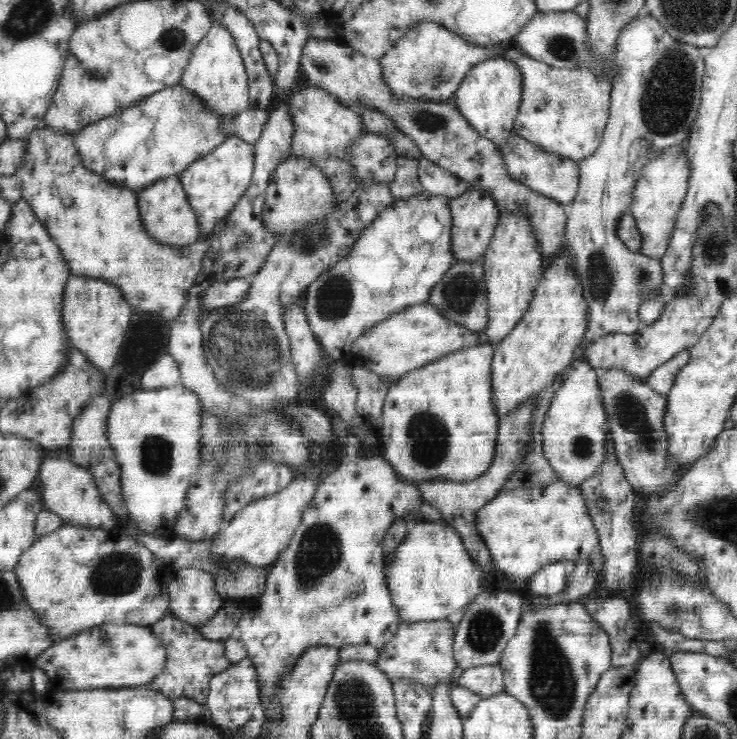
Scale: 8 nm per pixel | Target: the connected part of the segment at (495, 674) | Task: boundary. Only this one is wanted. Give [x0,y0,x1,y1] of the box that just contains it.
[455,665,505,698]

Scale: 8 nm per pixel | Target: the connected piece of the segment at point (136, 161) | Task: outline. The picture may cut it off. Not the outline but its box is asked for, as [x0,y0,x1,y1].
[75,84,268,192]

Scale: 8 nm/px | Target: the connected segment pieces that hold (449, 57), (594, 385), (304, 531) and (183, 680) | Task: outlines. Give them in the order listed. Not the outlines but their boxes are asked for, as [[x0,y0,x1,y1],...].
[[379,21,500,103],[541,357,607,486],[236,434,422,722],[150,614,232,704]]

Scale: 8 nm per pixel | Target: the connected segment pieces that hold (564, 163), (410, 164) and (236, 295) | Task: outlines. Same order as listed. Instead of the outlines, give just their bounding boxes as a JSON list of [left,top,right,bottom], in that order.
[[498,130,579,203],[389,157,424,199],[202,278,251,312]]

